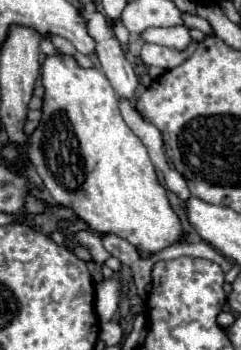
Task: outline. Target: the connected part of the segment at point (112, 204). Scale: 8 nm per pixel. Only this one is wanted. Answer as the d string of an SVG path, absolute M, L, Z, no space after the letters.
M57 53L45 57L41 79L45 87L41 107L43 115L41 123L25 143L25 155L37 169L55 203L73 207L73 211L99 235L115 233L149 253L159 253L161 249L179 241L181 223L169 205L165 189L157 181L155 167L147 155L145 145L123 121L119 113L119 97L107 77L97 67L81 67L73 55Z

